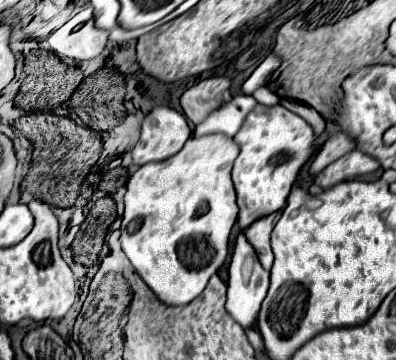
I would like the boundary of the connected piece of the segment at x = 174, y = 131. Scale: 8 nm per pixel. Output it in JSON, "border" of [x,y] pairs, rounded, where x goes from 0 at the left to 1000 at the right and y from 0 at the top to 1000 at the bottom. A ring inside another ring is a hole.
{"border":[[[389,297],[359,336],[359,375],[333,414],[343,458],[414,447],[444,431],[480,381],[480,353],[465,319],[429,297]]]}

